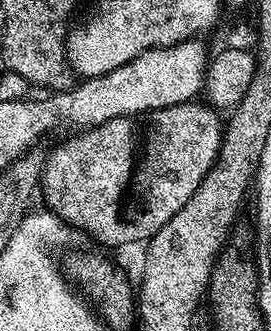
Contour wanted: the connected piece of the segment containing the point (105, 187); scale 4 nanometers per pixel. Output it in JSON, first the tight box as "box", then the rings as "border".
{"box":[39,101,223,247],"border":[[[190,101],[188,103],[180,103],[179,105],[171,105],[167,109],[159,109],[151,111],[143,115],[124,115],[123,117],[115,117],[111,121],[107,121],[98,127],[90,127],[82,130],[74,139],[66,141],[62,147],[57,147],[49,155],[49,160],[44,160],[41,178],[39,180],[40,190],[45,191],[44,203],[55,215],[60,216],[69,224],[70,228],[86,231],[89,235],[94,235],[101,243],[106,243],[109,247],[125,247],[128,243],[144,244],[155,233],[159,233],[159,229],[163,229],[163,225],[167,225],[167,221],[171,221],[171,217],[175,217],[175,213],[179,213],[183,209],[183,205],[187,205],[187,201],[191,201],[191,197],[202,181],[207,177],[207,173],[215,165],[215,161],[219,157],[221,149],[221,138],[223,136],[223,119],[217,115],[208,102]]]}

